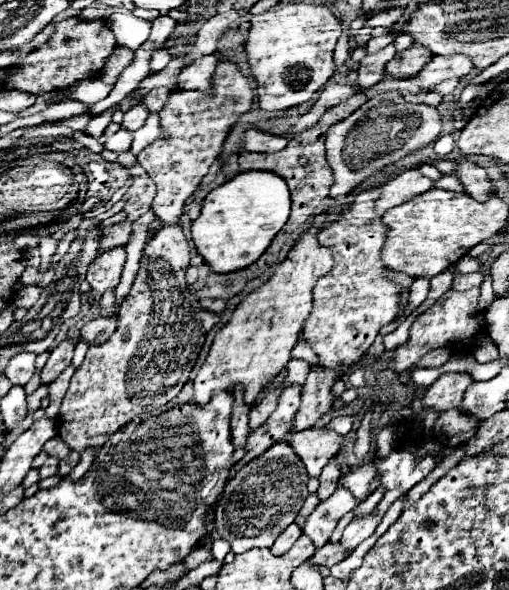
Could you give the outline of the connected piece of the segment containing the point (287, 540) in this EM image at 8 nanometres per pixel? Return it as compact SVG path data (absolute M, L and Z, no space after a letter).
M291 523L291 525L289 525L289 527L277 537L277 543L275 543L273 555L283 555L283 553L287 553L299 537L301 537L301 529L299 529L295 523Z

